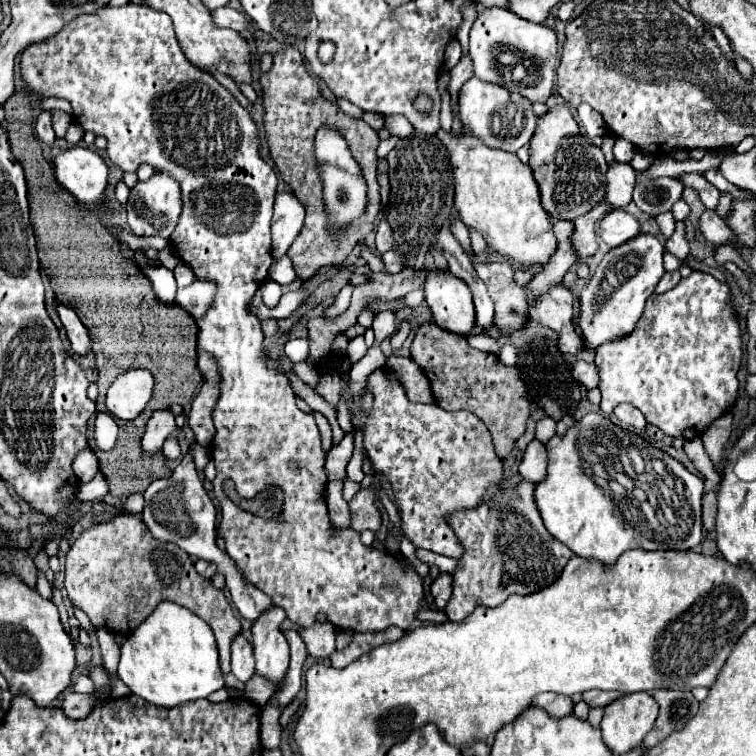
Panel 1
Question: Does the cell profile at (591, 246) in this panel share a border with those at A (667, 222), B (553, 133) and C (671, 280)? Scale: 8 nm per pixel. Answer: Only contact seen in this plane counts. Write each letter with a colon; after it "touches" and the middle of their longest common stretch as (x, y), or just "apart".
A: apart
B: touches (589, 210)
C: apart

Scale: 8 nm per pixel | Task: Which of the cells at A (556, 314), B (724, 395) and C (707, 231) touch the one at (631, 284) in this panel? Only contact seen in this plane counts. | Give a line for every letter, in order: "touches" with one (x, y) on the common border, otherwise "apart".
A: touches (580, 338)
B: touches (634, 325)
C: apart

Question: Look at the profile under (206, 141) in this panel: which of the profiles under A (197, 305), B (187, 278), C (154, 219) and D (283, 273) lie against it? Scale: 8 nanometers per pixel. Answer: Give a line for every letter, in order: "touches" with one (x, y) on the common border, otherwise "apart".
A: touches (212, 297)
B: touches (189, 268)
C: touches (180, 197)
D: touches (268, 268)

